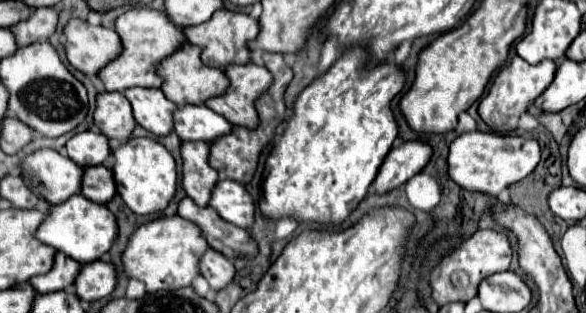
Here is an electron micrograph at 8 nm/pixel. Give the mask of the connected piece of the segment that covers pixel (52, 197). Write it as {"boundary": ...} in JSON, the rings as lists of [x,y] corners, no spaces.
{"boundary":[[[40,149],[28,155],[22,163],[22,179],[34,195],[46,199],[50,205],[64,203],[76,195],[82,185],[84,169],[60,155],[54,149]]]}

